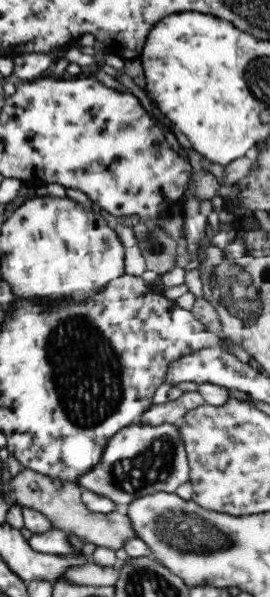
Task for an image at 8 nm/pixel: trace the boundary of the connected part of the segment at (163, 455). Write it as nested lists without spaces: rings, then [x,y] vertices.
[[[132,424],[108,439],[100,460],[77,478],[77,485],[81,490],[94,492],[124,509],[136,498],[152,496],[158,492],[175,493],[178,486],[190,480],[189,472],[187,454],[176,424]]]

